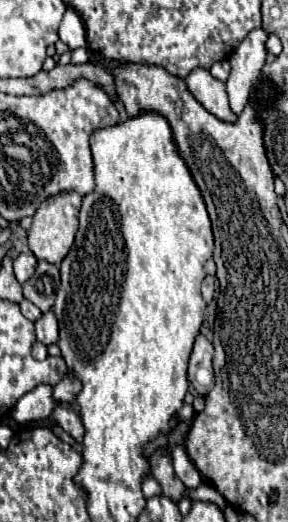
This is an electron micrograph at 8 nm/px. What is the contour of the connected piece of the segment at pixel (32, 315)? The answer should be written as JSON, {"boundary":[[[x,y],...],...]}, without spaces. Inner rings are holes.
{"boundary":[[[21,300],[19,302],[19,306],[21,306],[21,312],[23,312],[23,316],[27,316],[27,320],[31,320],[31,322],[35,322],[35,320],[39,320],[39,316],[41,316],[41,310],[33,304],[33,302],[29,302],[29,300]]]}

